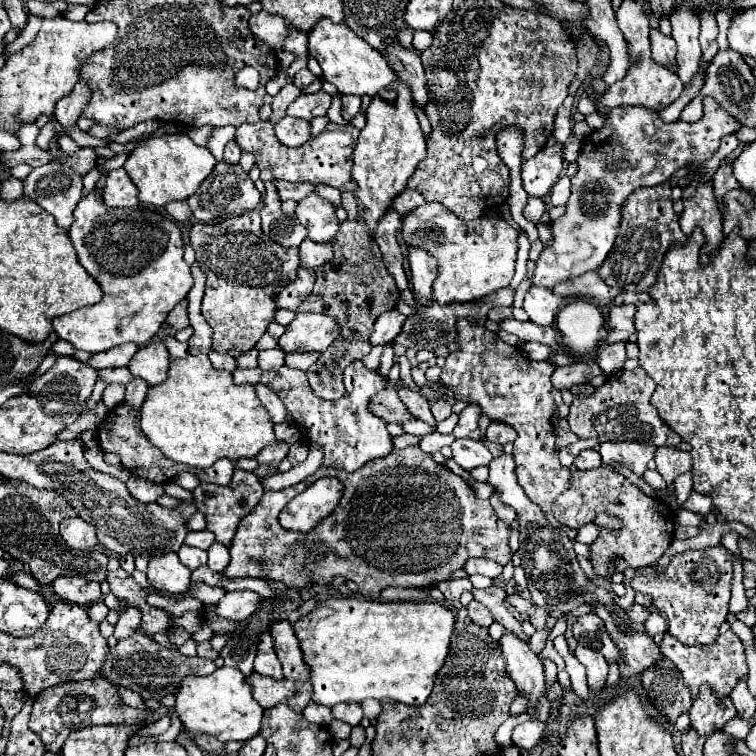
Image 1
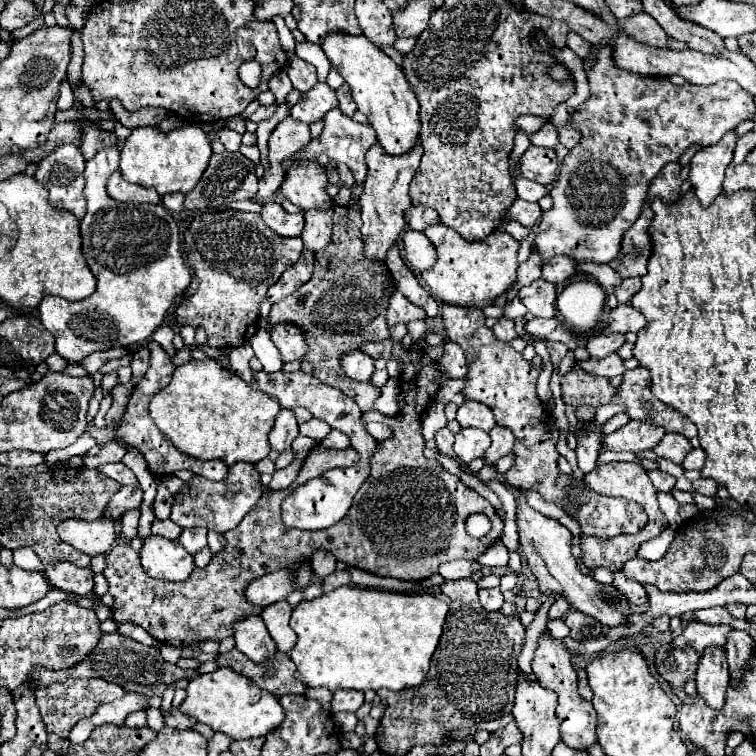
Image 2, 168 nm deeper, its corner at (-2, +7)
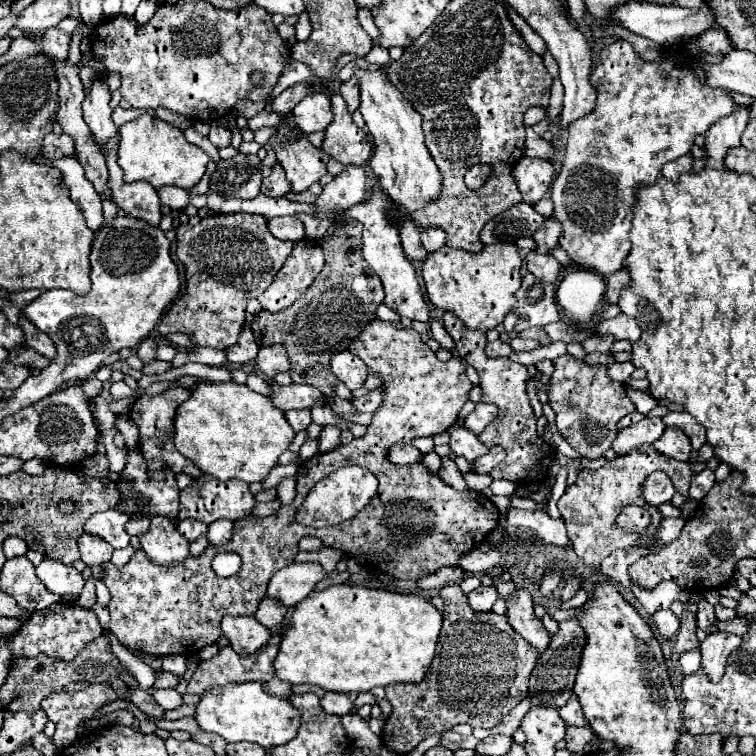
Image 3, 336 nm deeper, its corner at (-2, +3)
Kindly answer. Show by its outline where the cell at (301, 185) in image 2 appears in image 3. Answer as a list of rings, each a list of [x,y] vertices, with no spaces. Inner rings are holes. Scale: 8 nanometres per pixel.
[[[292,116],[280,120],[268,146],[276,152],[280,166],[286,170],[292,192],[308,190],[326,174],[326,162],[330,156],[308,142],[308,136],[292,124]]]

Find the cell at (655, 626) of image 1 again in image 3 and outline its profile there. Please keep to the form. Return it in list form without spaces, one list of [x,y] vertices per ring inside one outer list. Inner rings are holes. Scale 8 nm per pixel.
[[[664,610],[664,612],[656,612],[652,614],[652,620],[658,628],[658,632],[664,636],[664,638],[674,638],[676,632],[678,632],[678,618],[674,616],[672,610]]]

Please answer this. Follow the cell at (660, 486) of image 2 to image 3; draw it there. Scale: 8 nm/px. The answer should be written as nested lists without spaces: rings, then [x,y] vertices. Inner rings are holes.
[[[652,472],[646,480],[644,480],[644,488],[642,488],[642,496],[648,504],[652,506],[660,506],[664,502],[668,502],[672,496],[676,494],[672,480],[664,474],[664,472]]]

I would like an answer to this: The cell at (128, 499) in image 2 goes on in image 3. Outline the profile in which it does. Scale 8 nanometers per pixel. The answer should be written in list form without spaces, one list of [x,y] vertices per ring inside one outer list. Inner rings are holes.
[[[112,508],[112,510],[106,510],[106,512],[92,514],[84,524],[84,532],[100,536],[112,548],[126,548],[130,544],[130,536],[124,530],[126,522],[128,522],[128,516],[120,514]]]

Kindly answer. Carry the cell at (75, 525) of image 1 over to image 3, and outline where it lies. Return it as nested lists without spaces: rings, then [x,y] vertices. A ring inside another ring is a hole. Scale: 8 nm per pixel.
[[[82,534],[78,538],[78,546],[80,546],[80,554],[82,554],[82,562],[92,568],[92,566],[102,566],[106,562],[110,562],[112,558],[112,552],[114,548],[100,540],[98,536],[92,536],[92,534]]]

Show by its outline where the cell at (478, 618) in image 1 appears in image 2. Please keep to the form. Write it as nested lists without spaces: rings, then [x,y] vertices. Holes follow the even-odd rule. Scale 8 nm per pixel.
[[[492,588],[492,590],[478,590],[480,594],[480,604],[484,610],[500,610],[500,606],[504,604],[504,598],[502,598],[502,592],[500,588]]]

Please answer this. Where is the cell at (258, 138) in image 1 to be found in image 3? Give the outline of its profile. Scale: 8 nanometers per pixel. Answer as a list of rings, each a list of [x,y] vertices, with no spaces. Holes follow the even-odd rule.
[[[338,92],[330,96],[330,106],[334,112],[334,120],[326,128],[322,150],[342,164],[366,166],[372,156],[372,144],[368,134],[354,124],[344,104],[344,98]]]

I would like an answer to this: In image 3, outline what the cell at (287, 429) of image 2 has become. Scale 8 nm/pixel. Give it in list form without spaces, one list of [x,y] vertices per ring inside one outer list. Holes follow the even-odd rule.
[[[308,408],[306,410],[288,410],[284,416],[286,416],[288,424],[294,428],[294,432],[306,430],[310,426],[310,422],[312,422]]]

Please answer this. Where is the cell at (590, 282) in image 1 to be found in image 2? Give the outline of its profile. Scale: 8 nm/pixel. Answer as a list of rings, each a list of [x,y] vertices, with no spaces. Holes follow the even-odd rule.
[[[554,256],[552,260],[548,260],[542,266],[542,278],[556,284],[556,286],[564,286],[564,282],[574,278],[576,274],[578,274],[576,262],[566,256]]]

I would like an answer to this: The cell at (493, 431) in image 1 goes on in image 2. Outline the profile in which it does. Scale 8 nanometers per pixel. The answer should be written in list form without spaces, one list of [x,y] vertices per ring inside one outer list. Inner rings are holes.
[[[494,426],[490,430],[490,438],[492,438],[492,446],[488,448],[488,452],[484,456],[484,460],[488,460],[488,462],[500,460],[514,446],[514,434],[512,434],[512,430],[508,430],[504,426]]]

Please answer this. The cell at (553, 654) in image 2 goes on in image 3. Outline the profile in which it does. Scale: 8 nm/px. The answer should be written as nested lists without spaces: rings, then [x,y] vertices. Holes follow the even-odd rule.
[[[518,588],[518,590],[512,592],[512,596],[504,598],[504,602],[506,602],[506,618],[508,618],[508,624],[526,642],[530,642],[532,646],[536,646],[538,652],[542,654],[548,648],[550,634],[542,626],[542,620],[534,616],[530,592],[526,588]]]

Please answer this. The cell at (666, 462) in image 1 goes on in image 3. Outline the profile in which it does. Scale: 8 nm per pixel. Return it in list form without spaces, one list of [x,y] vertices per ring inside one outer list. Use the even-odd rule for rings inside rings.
[[[666,428],[664,434],[660,436],[660,440],[656,440],[654,448],[664,456],[670,456],[670,458],[682,460],[682,462],[690,460],[690,454],[692,454],[690,440],[680,428]]]

